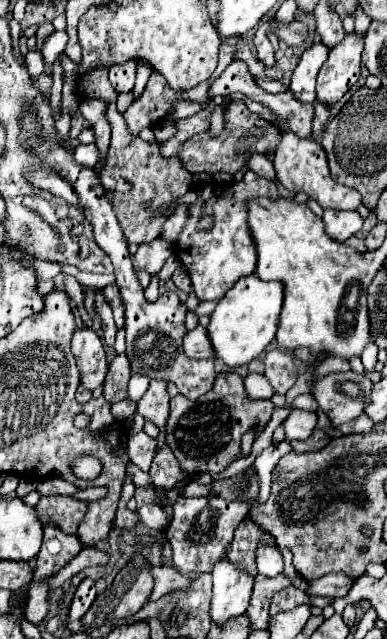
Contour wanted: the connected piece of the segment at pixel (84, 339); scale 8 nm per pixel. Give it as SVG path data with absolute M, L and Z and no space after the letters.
M80 328L72 338L72 352L80 372L80 382L86 390L96 390L104 384L108 362L104 344L92 328Z

